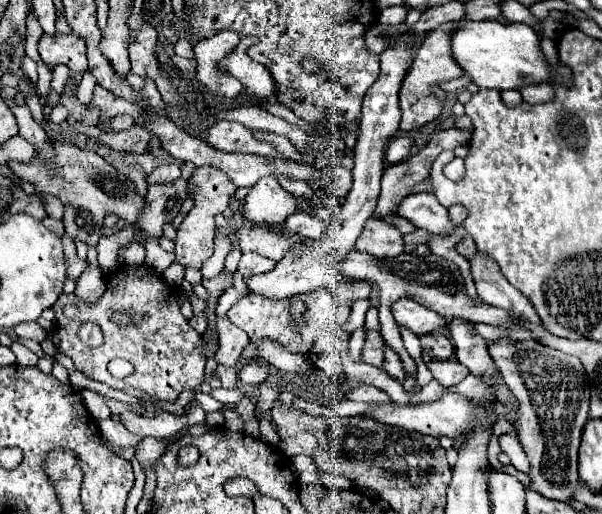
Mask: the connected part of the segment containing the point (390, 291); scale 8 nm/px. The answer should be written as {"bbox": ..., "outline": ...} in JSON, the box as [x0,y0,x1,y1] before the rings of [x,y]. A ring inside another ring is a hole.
{"bbox":[338,249,514,339],"outline":[[[352,249],[352,253],[348,253],[348,257],[338,263],[338,269],[342,275],[356,279],[356,281],[366,281],[380,291],[378,311],[380,311],[380,329],[384,327],[380,333],[384,339],[386,339],[386,329],[392,329],[396,325],[390,307],[394,301],[398,301],[402,297],[418,301],[420,305],[434,309],[442,317],[460,317],[470,323],[480,321],[480,323],[488,323],[488,325],[508,325],[508,327],[514,325],[512,317],[504,309],[486,305],[482,301],[470,301],[466,297],[466,291],[462,289],[462,275],[460,275],[458,267],[438,255],[422,257],[422,255],[408,253],[408,255],[398,255],[394,259],[392,257],[376,259],[376,257],[370,257],[368,253]]]}

